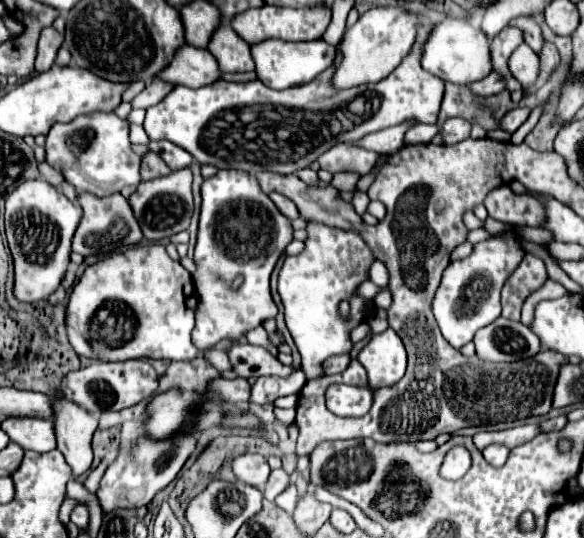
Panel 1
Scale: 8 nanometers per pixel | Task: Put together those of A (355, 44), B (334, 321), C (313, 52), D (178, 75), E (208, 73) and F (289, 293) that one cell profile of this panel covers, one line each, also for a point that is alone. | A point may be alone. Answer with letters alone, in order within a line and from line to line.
A
B F
C
D E

